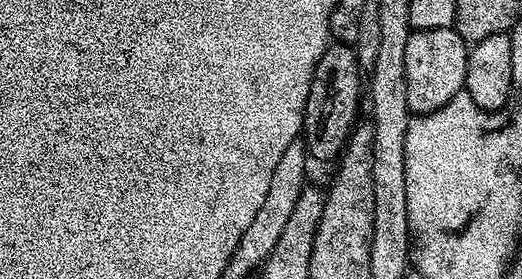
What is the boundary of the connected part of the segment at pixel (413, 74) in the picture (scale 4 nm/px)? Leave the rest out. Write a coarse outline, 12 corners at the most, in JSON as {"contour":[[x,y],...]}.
{"contour":[[453,27],[407,41],[407,105],[425,115],[462,94],[469,47]]}

